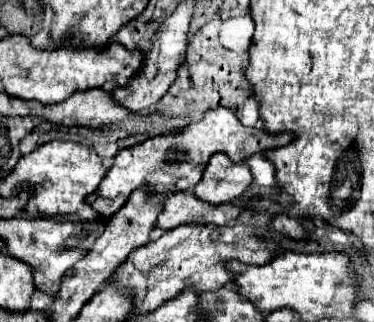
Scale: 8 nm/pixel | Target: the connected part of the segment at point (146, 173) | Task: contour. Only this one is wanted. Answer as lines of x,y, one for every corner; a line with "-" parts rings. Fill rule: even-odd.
229,108
207,110
201,120
187,124
175,134
153,136
141,144
135,144
131,148
123,148
121,152
117,152
117,156
113,158
113,166
107,170
97,190
85,198
85,202
97,212
97,220
107,222
117,210
125,206
129,194
137,188
145,192
155,192
155,194
187,190
199,182
199,180
191,180
191,170
203,172
207,166
207,160
213,154
223,152
233,162
243,162
253,154
261,154
265,150
283,146
291,142
291,138
293,138
291,134
269,134
265,130
245,128
237,120
235,112

